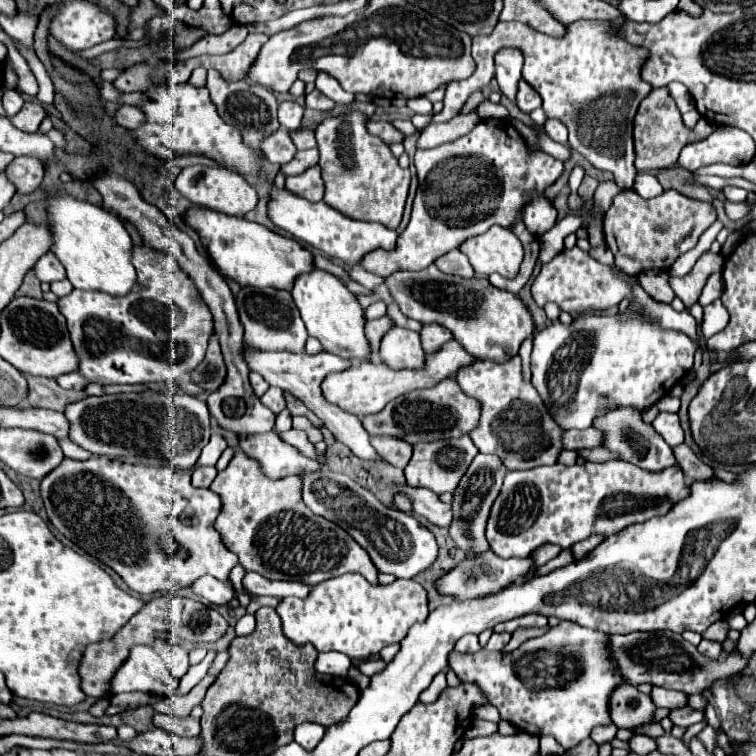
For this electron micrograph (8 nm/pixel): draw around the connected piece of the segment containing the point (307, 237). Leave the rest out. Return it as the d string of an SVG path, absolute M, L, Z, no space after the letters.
M272 189L270 191L270 203L268 203L268 215L270 219L284 231L288 231L290 235L294 235L300 241L306 241L310 245L314 245L316 249L324 251L326 255L338 257L342 261L346 261L348 265L356 265L362 255L370 253L376 247L382 249L394 249L396 245L396 237L398 233L380 225L380 223L366 223L366 221L354 221L346 215L342 215L340 211L332 209L330 205L326 205L324 201L318 203L310 203L304 201L300 197L296 197L294 193L288 193L286 189Z

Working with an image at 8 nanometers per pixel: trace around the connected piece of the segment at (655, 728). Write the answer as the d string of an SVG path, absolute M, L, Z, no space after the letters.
M660 723L644 724L632 730L633 734L644 734L651 738L659 737L664 734Z

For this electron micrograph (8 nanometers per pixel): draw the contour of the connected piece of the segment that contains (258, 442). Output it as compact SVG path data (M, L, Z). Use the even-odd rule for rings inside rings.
M274 431L252 435L246 441L240 441L240 449L250 457L256 457L264 473L268 473L272 479L314 473L326 467L316 459L304 457L296 447L286 445Z

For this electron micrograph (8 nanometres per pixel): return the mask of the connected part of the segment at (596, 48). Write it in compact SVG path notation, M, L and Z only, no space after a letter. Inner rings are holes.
M500 21L492 35L472 37L476 71L464 81L448 83L444 109L432 115L430 123L442 123L456 117L468 97L474 91L482 91L494 79L494 55L504 47L514 47L524 55L522 77L540 93L546 117L560 119L568 127L568 145L588 159L596 169L612 171L622 191L632 189L638 173L634 167L636 153L632 143L632 121L640 101L650 93L652 87L640 77L646 49L626 45L624 39L612 37L608 33L610 25L620 25L620 21L576 21L568 25L566 37L550 37L520 21ZM604 95L608 95L608 103L602 99Z

